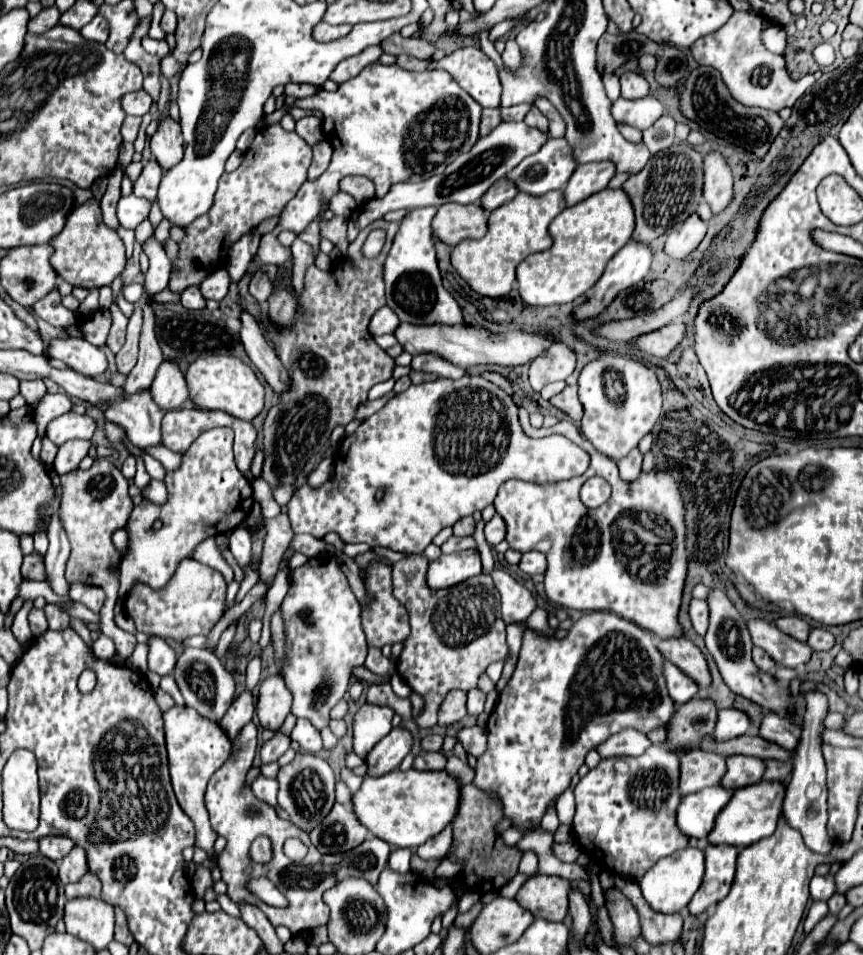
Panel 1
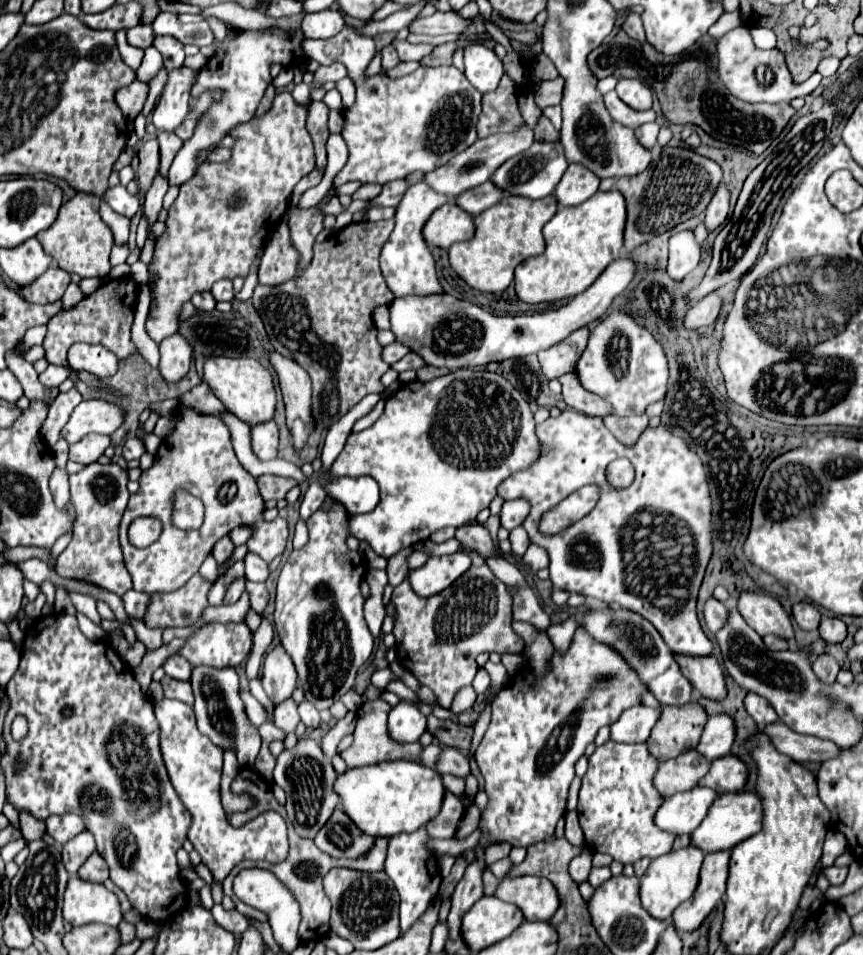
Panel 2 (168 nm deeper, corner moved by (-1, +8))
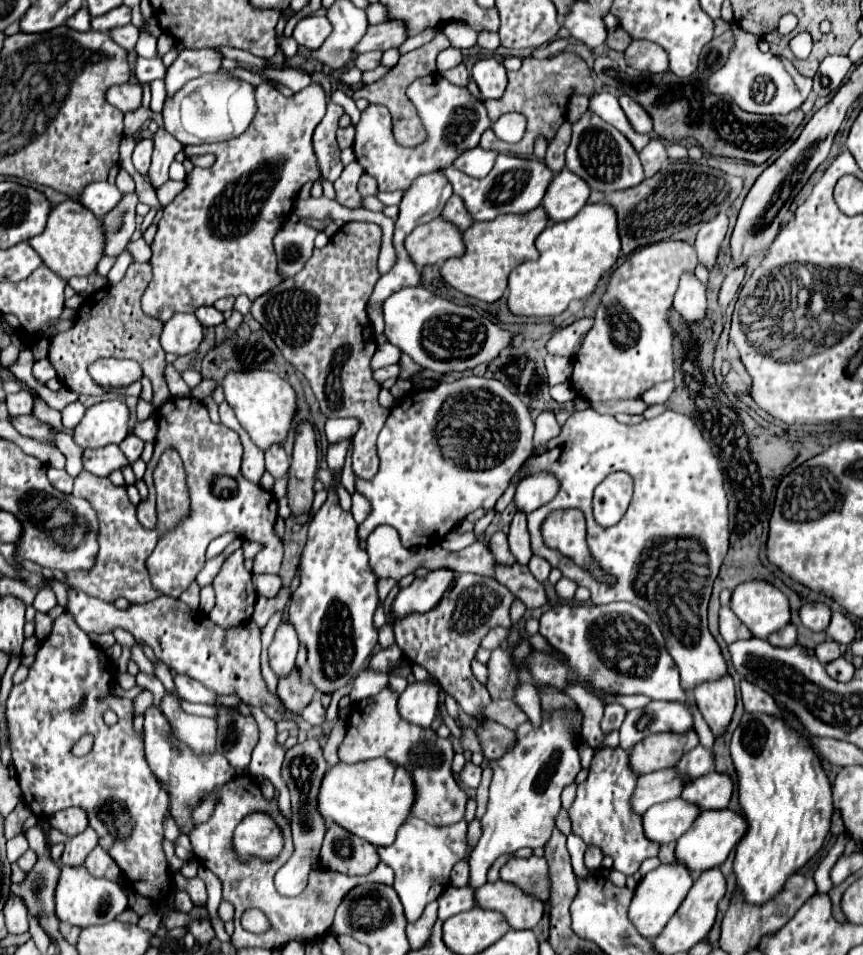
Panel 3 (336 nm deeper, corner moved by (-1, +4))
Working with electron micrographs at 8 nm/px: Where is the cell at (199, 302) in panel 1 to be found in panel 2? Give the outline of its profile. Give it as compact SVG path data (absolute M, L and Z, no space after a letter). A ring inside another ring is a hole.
M196 293L192 297L192 305L198 311L212 311L216 307L216 299L212 297L212 293Z

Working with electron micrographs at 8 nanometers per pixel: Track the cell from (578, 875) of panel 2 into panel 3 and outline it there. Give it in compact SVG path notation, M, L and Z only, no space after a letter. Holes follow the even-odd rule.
M588 847L586 849L586 855L584 855L584 865L586 865L586 869L598 869L600 867L600 863L602 863L602 851L598 849L598 847Z

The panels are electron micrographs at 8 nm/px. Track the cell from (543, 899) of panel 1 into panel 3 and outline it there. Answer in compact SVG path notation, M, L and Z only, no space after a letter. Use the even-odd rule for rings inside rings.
M508 881L486 883L480 887L480 891L476 891L476 903L482 909L500 911L512 929L534 929L546 911L546 905L538 897L524 893Z

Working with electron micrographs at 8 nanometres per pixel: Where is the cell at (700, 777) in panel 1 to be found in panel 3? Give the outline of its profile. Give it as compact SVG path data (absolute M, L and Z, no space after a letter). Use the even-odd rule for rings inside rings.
M676 767L640 775L636 785L636 795L632 797L632 807L638 813L646 813L656 803L680 797L680 793L688 783L690 779L684 773L678 773Z

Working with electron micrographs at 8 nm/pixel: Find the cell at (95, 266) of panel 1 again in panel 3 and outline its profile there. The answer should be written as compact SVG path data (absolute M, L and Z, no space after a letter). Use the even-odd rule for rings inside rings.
M68 199L52 209L52 213L48 217L46 231L42 235L32 237L32 241L28 241L28 243L42 257L44 265L48 269L52 269L56 275L60 275L62 279L68 281L74 275L86 277L86 275L94 273L98 261L104 255L102 219L92 215L92 211L88 211L84 205L76 203L74 199Z

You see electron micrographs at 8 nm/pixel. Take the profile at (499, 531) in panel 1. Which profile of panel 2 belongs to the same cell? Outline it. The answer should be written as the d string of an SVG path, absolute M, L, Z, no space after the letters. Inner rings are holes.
M512 499L512 501L506 501L504 507L502 507L502 513L500 513L502 527L506 527L510 531L510 529L522 525L524 515L528 515L528 499Z

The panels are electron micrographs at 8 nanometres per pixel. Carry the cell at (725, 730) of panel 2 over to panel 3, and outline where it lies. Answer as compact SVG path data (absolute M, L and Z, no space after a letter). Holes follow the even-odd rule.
M698 745L696 749L692 749L690 753L686 753L686 755L678 761L676 769L678 769L678 771L684 771L690 779L696 779L696 777L702 777L702 775L706 775L708 771L712 771L712 769L714 769L712 765L714 765L712 751L708 751L704 745Z

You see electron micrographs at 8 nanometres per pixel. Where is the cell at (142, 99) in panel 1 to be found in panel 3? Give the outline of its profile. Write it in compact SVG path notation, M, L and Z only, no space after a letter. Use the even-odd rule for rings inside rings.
M128 81L124 85L110 87L106 93L106 99L110 105L120 109L122 113L136 111L142 105L142 85Z

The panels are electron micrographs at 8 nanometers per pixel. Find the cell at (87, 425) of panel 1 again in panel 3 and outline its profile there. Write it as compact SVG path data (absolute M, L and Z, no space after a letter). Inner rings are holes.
M106 399L86 409L84 419L74 429L74 443L82 449L96 449L108 443L120 445L128 435L130 409L118 399Z

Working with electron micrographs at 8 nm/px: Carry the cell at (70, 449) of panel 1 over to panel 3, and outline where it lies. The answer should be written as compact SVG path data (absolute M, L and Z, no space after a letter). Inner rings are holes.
M106 445L98 449L86 449L82 455L82 465L86 471L94 475L108 477L114 469L124 467L128 461L124 459L124 453L118 445Z

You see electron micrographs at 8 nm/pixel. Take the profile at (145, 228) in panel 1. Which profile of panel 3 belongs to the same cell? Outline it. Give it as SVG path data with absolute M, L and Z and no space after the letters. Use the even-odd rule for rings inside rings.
M140 139L138 145L136 145L136 149L134 149L132 161L134 161L136 171L142 173L142 175L148 173L150 157L152 157L152 149L154 149L154 141L152 141L152 139Z

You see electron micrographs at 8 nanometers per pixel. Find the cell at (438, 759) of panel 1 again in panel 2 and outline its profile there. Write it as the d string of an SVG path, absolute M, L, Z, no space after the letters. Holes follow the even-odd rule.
M444 747L442 755L440 755L440 761L438 761L438 771L444 775L444 773L450 773L450 775L456 775L456 777L462 777L466 779L470 775L470 765L468 765L468 757L458 751L458 749L448 749Z

